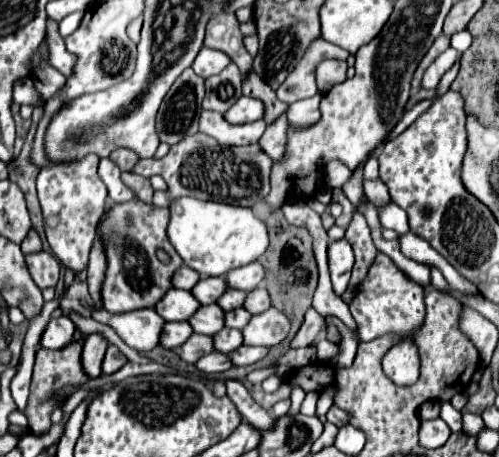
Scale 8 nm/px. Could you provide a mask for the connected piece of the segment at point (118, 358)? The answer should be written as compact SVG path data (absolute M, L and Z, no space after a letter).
M108 345L108 351L106 351L104 363L102 363L102 373L104 375L112 375L118 369L122 369L126 363L128 363L128 359L114 345Z

